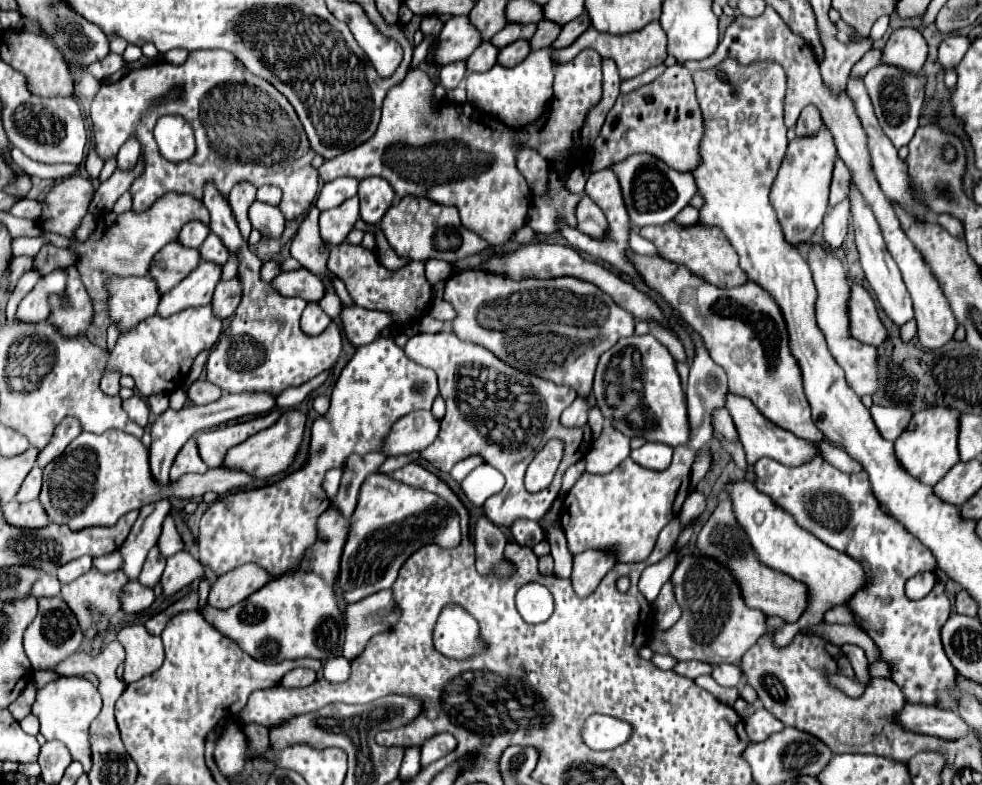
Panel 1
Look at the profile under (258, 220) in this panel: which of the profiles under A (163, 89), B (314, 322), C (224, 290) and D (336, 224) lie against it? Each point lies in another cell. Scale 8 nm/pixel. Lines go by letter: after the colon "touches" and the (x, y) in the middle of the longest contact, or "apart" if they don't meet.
A: touches (282, 214)
B: apart
C: apart
D: apart

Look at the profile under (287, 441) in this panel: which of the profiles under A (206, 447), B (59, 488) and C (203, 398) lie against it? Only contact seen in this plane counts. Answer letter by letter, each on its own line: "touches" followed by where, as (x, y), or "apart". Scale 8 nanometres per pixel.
A: touches (251, 436)
B: touches (241, 469)
C: apart

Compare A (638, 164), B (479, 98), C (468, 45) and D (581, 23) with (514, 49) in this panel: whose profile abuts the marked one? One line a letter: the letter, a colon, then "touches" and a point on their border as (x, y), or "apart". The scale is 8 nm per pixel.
A: apart
B: touches (515, 64)
C: apart
D: apart

